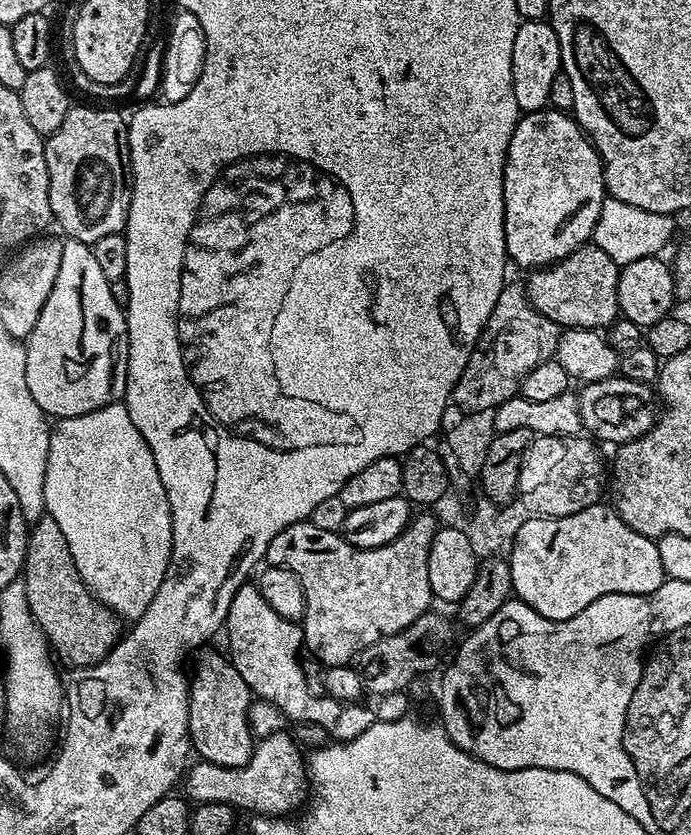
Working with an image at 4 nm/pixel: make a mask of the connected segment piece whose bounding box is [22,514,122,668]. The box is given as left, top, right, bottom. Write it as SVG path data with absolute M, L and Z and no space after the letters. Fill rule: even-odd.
M50 515L41 516L31 525L22 579L26 602L30 602L36 625L44 631L44 638L57 661L65 660L72 668L89 668L108 656L122 635L121 617L101 604L74 571L66 534L62 534L58 522Z

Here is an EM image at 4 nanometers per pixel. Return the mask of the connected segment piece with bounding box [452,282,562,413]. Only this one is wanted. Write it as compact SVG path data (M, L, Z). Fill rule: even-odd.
M505 283L482 334L476 339L476 349L470 354L470 362L466 362L466 370L462 370L454 386L452 400L464 409L465 413L495 410L499 404L519 393L521 382L526 378L526 374L530 374L530 370L534 370L536 364L555 357L561 331L560 325L550 322L546 314L538 314L538 310L534 310L523 283Z

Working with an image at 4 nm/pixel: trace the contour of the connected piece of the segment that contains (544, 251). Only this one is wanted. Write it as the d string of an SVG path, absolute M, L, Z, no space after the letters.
M567 111L521 115L504 167L504 229L513 265L523 270L547 268L589 243L605 197L600 156Z

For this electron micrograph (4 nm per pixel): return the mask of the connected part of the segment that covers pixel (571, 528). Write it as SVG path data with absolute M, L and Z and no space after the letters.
M599 502L586 509L578 510L577 513L570 514L568 517L533 515L529 520L521 524L520 529L517 530L511 540L510 549L512 549L512 553L507 553L506 559L510 566L510 578L512 579L512 591L515 599L525 600L535 612L542 614L542 618L546 618L547 620L574 618L574 614L582 614L582 610L586 610L586 606L590 606L590 602L594 602L606 594L634 594L635 596L645 596L654 590L658 590L658 586L662 586L666 579L664 571L662 570L662 558L658 558L656 540L651 536L643 536L634 530L630 530L630 526L626 526L626 522L622 522L622 518L618 515L616 509L604 502Z

